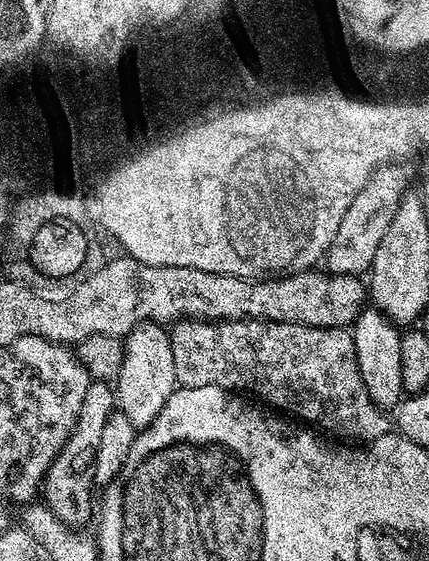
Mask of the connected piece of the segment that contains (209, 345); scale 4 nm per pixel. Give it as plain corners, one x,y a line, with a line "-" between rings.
258,318
219,322
181,320
171,327
170,341
173,350
172,369
181,387
213,388
216,386
229,392
253,394
248,396
253,399
261,398
256,400
273,411
283,412
285,415
293,414
294,417
304,421
301,423
311,424
325,435
337,434
340,437
337,439
351,440
356,444
367,444
389,433
390,422
389,419
388,422
384,419
385,411
372,403
362,384
362,376
358,372
358,356
351,333
333,332
322,326
266,322

